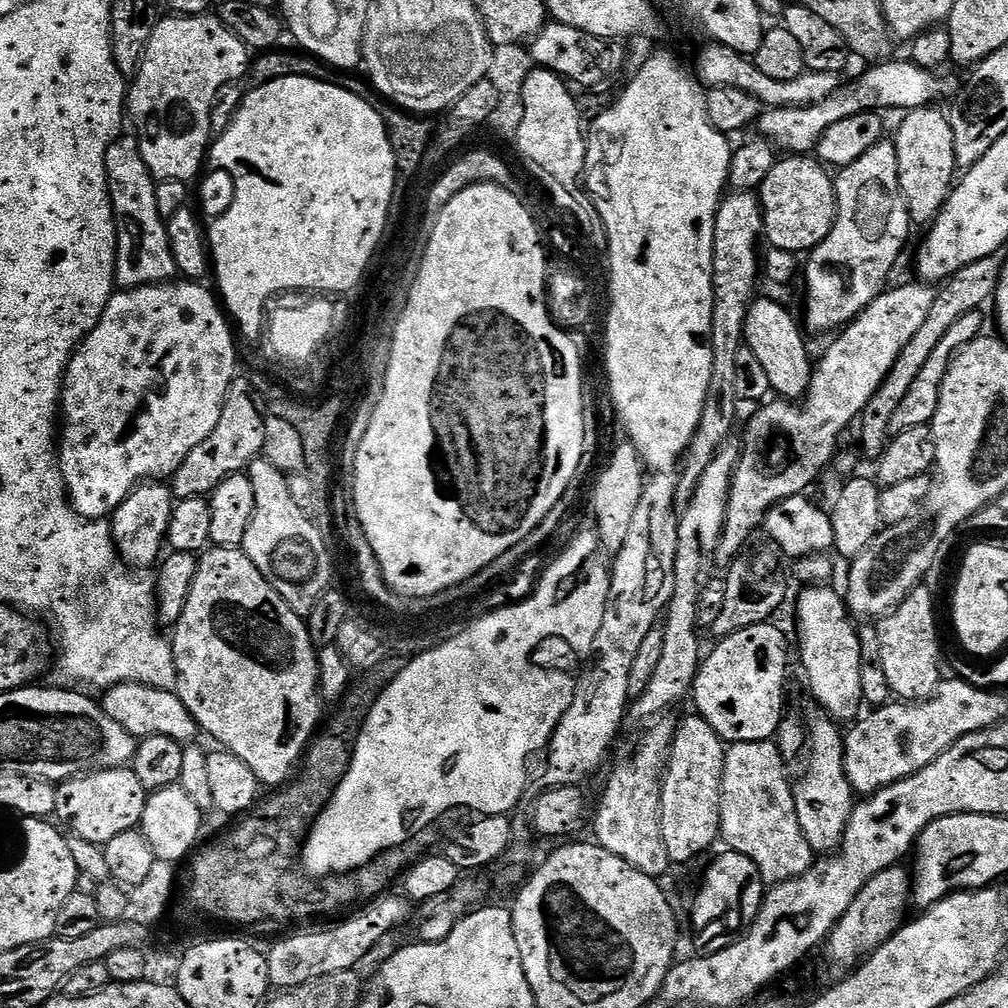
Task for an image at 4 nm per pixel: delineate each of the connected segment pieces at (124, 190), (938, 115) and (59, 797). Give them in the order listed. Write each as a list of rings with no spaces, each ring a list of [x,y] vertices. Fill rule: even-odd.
[[[121,135],[106,150],[104,165],[116,223],[115,287],[123,290],[171,281],[177,275],[177,270],[168,237],[168,225],[165,217],[158,214],[156,205],[158,181],[150,174],[142,158],[140,145],[131,135]]]
[[[935,107],[913,108],[900,124],[900,129],[894,135],[896,157],[898,158],[898,182],[902,186],[902,194],[906,198],[906,210],[910,214],[913,225],[931,225],[936,216],[944,209],[948,195],[954,187],[954,177],[958,169],[954,158],[954,130],[950,130],[950,122],[943,111],[935,112]]]
[[[131,767],[86,772],[82,776],[75,776],[73,780],[63,781],[56,788],[54,816],[71,835],[103,846],[110,842],[110,838],[118,838],[118,834],[140,828],[148,798],[149,793],[145,792],[142,782],[138,782],[138,774],[134,774]]]

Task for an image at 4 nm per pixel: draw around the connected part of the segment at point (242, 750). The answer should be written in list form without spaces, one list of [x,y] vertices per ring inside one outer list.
[[[212,546],[199,557],[196,573],[189,588],[189,596],[186,598],[185,609],[182,610],[181,618],[174,625],[172,633],[174,633],[173,636],[170,636],[172,661],[176,667],[174,691],[176,695],[182,698],[186,710],[190,710],[190,714],[196,719],[197,725],[203,731],[205,728],[220,743],[217,745],[223,751],[240,758],[254,772],[256,777],[260,779],[261,785],[287,785],[294,769],[301,763],[302,757],[312,737],[316,735],[318,725],[322,720],[322,715],[320,716],[320,704],[322,705],[322,697],[320,695],[320,658],[318,649],[313,646],[312,639],[308,637],[308,630],[301,613],[294,611],[272,589],[270,582],[266,582],[266,578],[262,578],[262,574],[258,574],[258,566],[254,566],[254,562],[250,562],[248,555],[240,548],[218,548]]]

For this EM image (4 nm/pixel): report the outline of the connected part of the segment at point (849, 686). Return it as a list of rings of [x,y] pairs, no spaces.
[[[808,586],[801,592],[796,604],[796,632],[800,635],[800,660],[808,675],[808,688],[831,719],[855,721],[862,709],[860,632],[850,619],[845,597],[832,586]]]

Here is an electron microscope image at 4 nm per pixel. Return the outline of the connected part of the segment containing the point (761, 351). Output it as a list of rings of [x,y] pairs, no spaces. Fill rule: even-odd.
[[[753,300],[746,314],[744,343],[758,357],[758,363],[766,369],[770,386],[777,397],[785,401],[800,402],[805,399],[814,369],[814,360],[808,357],[805,333],[796,326],[791,314],[776,300]]]

